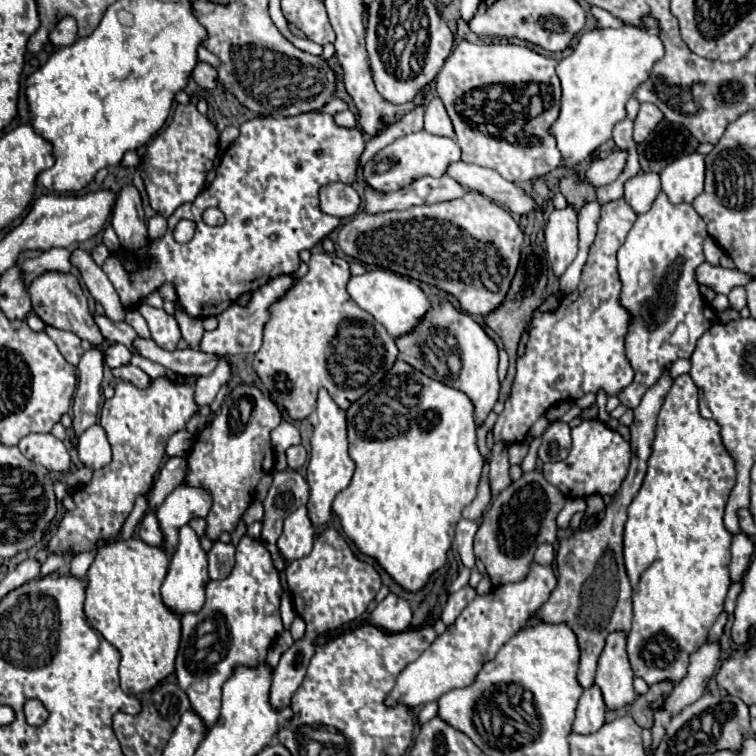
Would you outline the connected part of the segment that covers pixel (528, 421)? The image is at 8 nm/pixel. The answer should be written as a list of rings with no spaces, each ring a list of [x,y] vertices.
[[[624,199],[602,205],[598,235],[590,247],[578,289],[566,295],[556,311],[534,311],[532,325],[528,327],[530,339],[526,353],[518,357],[510,397],[494,423],[494,441],[524,441],[534,421],[552,405],[568,399],[580,399],[586,393],[598,393],[600,389],[608,395],[618,395],[618,391],[632,383],[634,371],[624,351],[624,333],[628,329],[630,315],[620,305],[616,253],[634,221],[636,213]]]

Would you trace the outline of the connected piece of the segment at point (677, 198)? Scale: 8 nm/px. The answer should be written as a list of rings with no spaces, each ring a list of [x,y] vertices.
[[[692,153],[672,161],[660,173],[660,181],[672,203],[692,203],[704,187],[704,155]]]

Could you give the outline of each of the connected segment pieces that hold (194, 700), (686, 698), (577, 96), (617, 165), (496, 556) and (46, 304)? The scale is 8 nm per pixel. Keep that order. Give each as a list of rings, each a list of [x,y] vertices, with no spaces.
[[[244,535],[236,547],[236,567],[232,569],[232,573],[222,581],[210,581],[206,585],[206,603],[198,613],[182,615],[182,641],[176,657],[176,677],[180,689],[188,693],[192,711],[204,721],[206,729],[212,729],[212,725],[220,717],[220,697],[224,681],[232,677],[236,667],[256,667],[258,663],[264,663],[268,647],[284,631],[280,621],[280,597],[280,575],[272,565],[268,549],[262,545],[260,539]]]
[[[704,643],[696,653],[692,653],[690,665],[688,665],[688,675],[680,683],[674,685],[674,691],[668,695],[668,701],[664,701],[664,705],[660,705],[660,709],[656,709],[656,713],[654,713],[654,723],[650,729],[652,731],[650,755],[654,755],[656,745],[660,745],[660,741],[664,739],[668,721],[676,713],[680,713],[684,707],[688,707],[690,703],[698,701],[704,695],[706,683],[710,681],[710,677],[716,671],[718,657],[720,657],[718,643]]]
[[[646,17],[644,23],[648,31],[624,25],[620,29],[594,29],[584,33],[574,53],[558,61],[556,73],[562,83],[562,99],[560,115],[550,133],[556,137],[566,169],[576,169],[612,137],[614,125],[626,117],[626,101],[634,95],[636,87],[648,79],[652,65],[664,57],[656,19]]]
[[[614,151],[606,159],[592,161],[592,165],[584,173],[584,177],[594,189],[598,189],[602,185],[616,181],[618,175],[622,173],[624,165],[626,165],[626,151]]]
[[[538,471],[524,473],[494,499],[474,537],[474,555],[484,563],[494,587],[522,581],[528,575],[536,547],[556,541],[556,515],[564,501],[566,497]]]
[[[42,273],[40,277],[36,277],[36,281],[30,283],[28,293],[32,297],[32,309],[46,325],[52,325],[52,327],[64,329],[64,331],[72,331],[80,339],[90,341],[92,347],[104,345],[104,337],[102,337],[98,325],[94,323],[94,317],[88,311],[86,295],[84,295],[76,275],[72,275],[72,273]]]

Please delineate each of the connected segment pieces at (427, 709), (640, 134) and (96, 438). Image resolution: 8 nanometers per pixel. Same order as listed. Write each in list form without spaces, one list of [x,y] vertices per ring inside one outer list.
[[[428,703],[428,705],[424,705],[422,707],[422,711],[418,713],[418,717],[416,717],[416,723],[418,725],[424,725],[424,723],[428,723],[432,717],[436,717],[436,703]]]
[[[642,103],[640,105],[640,111],[634,119],[634,141],[640,143],[648,137],[648,133],[658,125],[658,121],[662,121],[662,111],[652,105],[652,103]]]
[[[98,423],[80,435],[78,455],[80,455],[80,461],[84,463],[84,467],[90,467],[92,471],[102,469],[112,459],[108,437]]]

